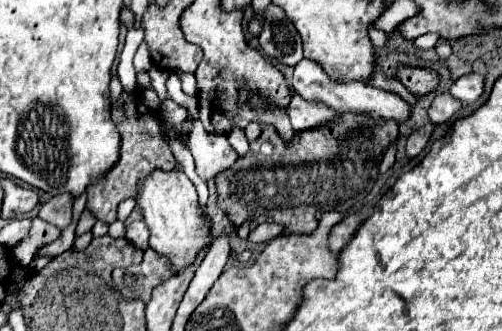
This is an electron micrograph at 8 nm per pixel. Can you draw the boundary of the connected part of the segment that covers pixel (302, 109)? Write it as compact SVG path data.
M293 95L291 103L285 107L287 117L291 121L291 127L295 131L303 131L315 125L321 125L333 117L337 117L337 111L325 107L323 103L313 103L313 101L305 101L299 95Z

